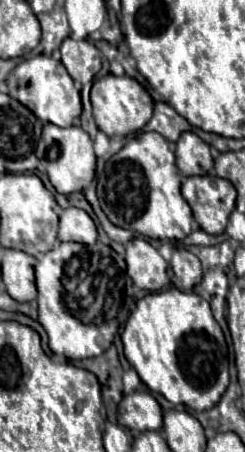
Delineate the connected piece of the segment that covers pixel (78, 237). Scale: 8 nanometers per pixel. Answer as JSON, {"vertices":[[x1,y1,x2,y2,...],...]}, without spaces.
{"vertices":[[65,208,59,216,59,240,93,244,97,240,97,228,91,216,81,208]]}

